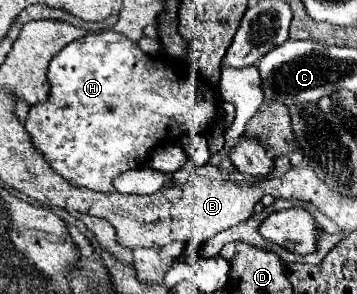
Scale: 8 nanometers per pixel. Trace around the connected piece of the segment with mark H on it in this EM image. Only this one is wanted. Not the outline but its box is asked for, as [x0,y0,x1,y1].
[26,32,218,192]

